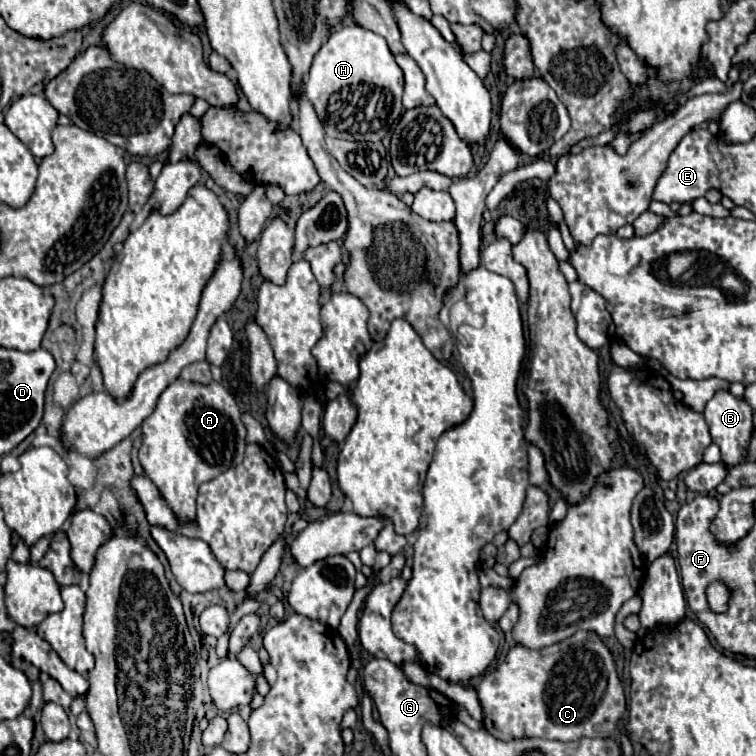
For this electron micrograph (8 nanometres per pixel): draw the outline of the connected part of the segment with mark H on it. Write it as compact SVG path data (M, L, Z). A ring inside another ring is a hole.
M356 24L338 28L312 60L306 98L316 108L328 136L342 140L380 142L404 114L404 76L386 40Z

